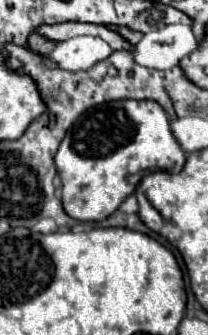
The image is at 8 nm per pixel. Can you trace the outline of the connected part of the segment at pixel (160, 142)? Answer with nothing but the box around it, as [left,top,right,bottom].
[56,100,186,222]

